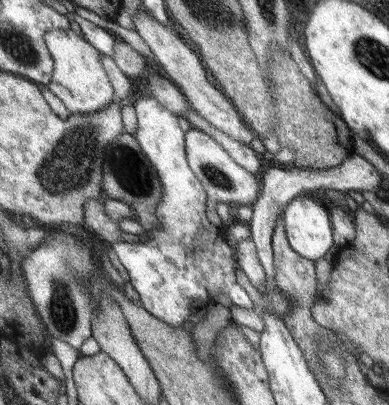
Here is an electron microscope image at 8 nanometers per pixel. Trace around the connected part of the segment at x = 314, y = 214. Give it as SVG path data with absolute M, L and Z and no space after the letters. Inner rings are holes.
M304 196L292 199L284 208L282 222L291 249L314 264L332 246L328 210L311 199Z

